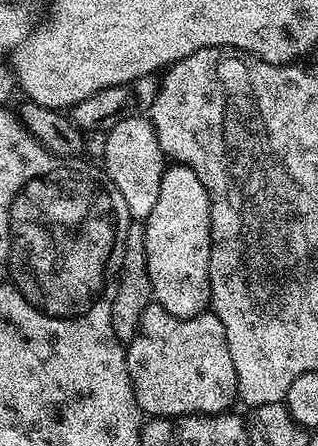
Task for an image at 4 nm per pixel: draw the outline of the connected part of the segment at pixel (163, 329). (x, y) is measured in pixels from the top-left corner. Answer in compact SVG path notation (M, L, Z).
M157 304L144 308L144 316L140 316L140 328L126 346L126 363L134 385L136 404L143 415L150 418L225 414L238 398L236 364L232 364L232 352L228 352L228 336L224 336L224 324L220 324L213 312L203 312L195 318L177 318Z

